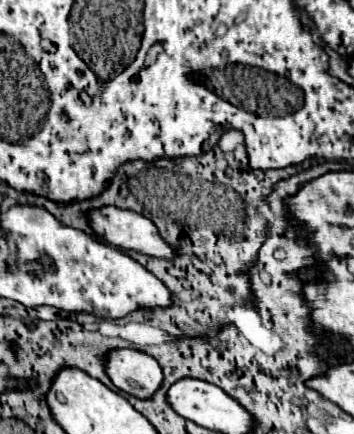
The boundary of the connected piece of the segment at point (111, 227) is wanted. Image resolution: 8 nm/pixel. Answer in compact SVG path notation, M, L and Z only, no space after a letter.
M102 206L102 208L96 208L96 210L88 210L86 218L88 218L88 224L94 230L96 238L102 238L116 248L136 250L136 252L142 252L142 254L148 254L148 256L158 256L158 258L170 258L172 256L170 246L164 244L156 226L148 218L144 218L144 216L140 216L132 210L122 210L122 208L116 208L116 206Z

